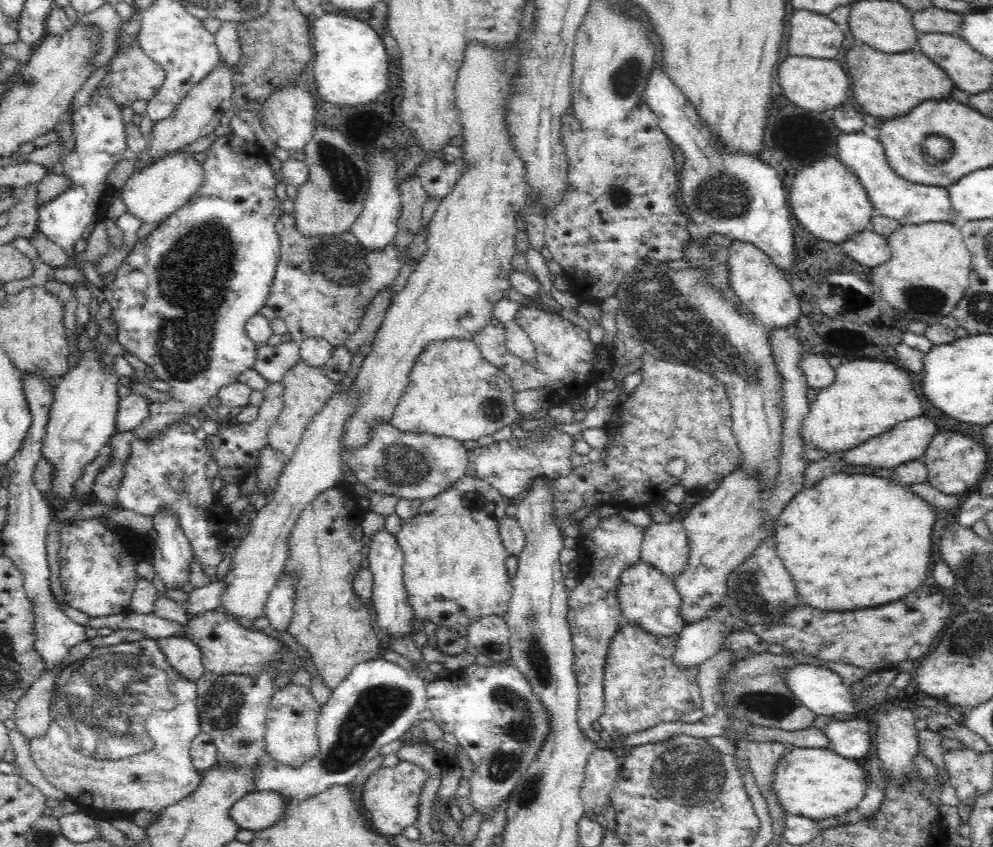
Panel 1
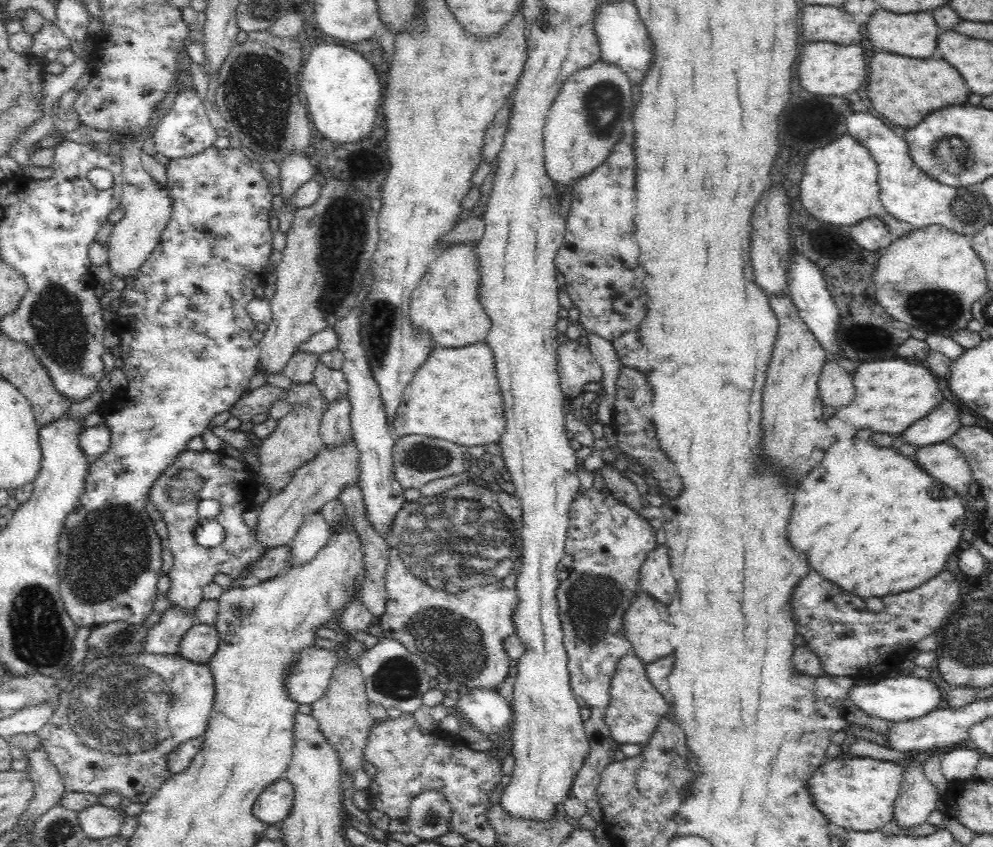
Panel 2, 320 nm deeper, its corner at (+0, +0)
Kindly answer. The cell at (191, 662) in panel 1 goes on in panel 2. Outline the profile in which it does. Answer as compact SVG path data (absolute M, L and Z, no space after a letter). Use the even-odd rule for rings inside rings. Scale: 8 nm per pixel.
M196 623L181 640L179 654L192 662L209 662L218 650L218 629L213 624Z

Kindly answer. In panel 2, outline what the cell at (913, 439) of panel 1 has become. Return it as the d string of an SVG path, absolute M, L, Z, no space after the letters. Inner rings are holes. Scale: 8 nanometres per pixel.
M944 398L941 404L925 418L914 422L904 431L904 440L914 446L930 446L948 442L964 425L961 423L962 409Z

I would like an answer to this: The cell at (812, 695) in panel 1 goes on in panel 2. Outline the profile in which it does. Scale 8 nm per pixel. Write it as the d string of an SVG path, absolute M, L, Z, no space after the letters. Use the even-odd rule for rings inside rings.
M913 675L887 677L882 682L864 686L853 685L847 694L850 704L858 706L861 712L869 716L892 720L892 722L911 721L928 714L934 709L944 707L944 691L930 679L920 679Z

